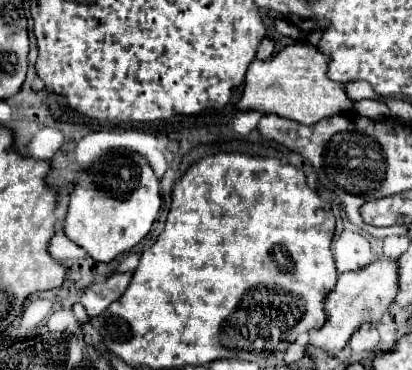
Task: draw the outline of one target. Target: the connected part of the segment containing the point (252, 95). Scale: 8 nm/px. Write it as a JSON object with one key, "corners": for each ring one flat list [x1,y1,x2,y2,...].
{"corners":[[294,43,282,49,272,61,252,61,246,71,244,95,236,103,238,111,260,111,262,115,278,115,300,125,352,111,354,103,344,93,344,85,326,77,326,57,310,43]]}

